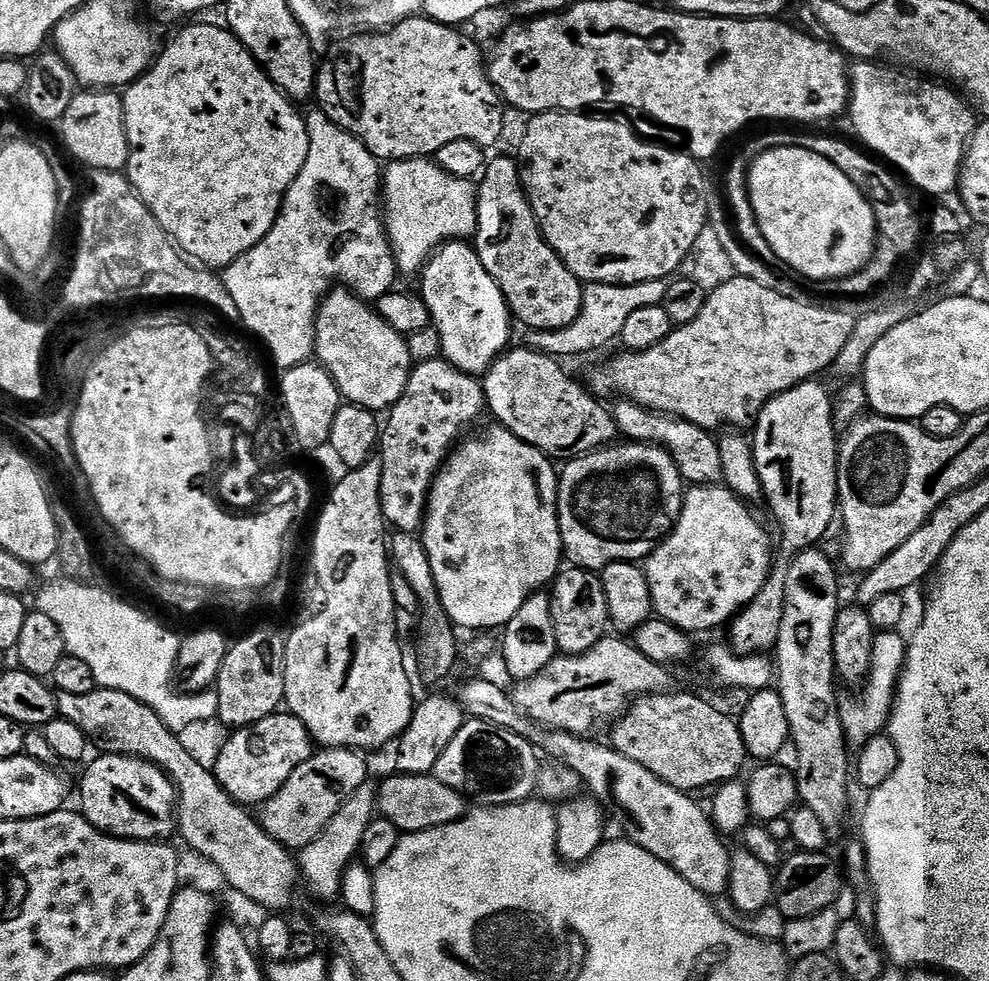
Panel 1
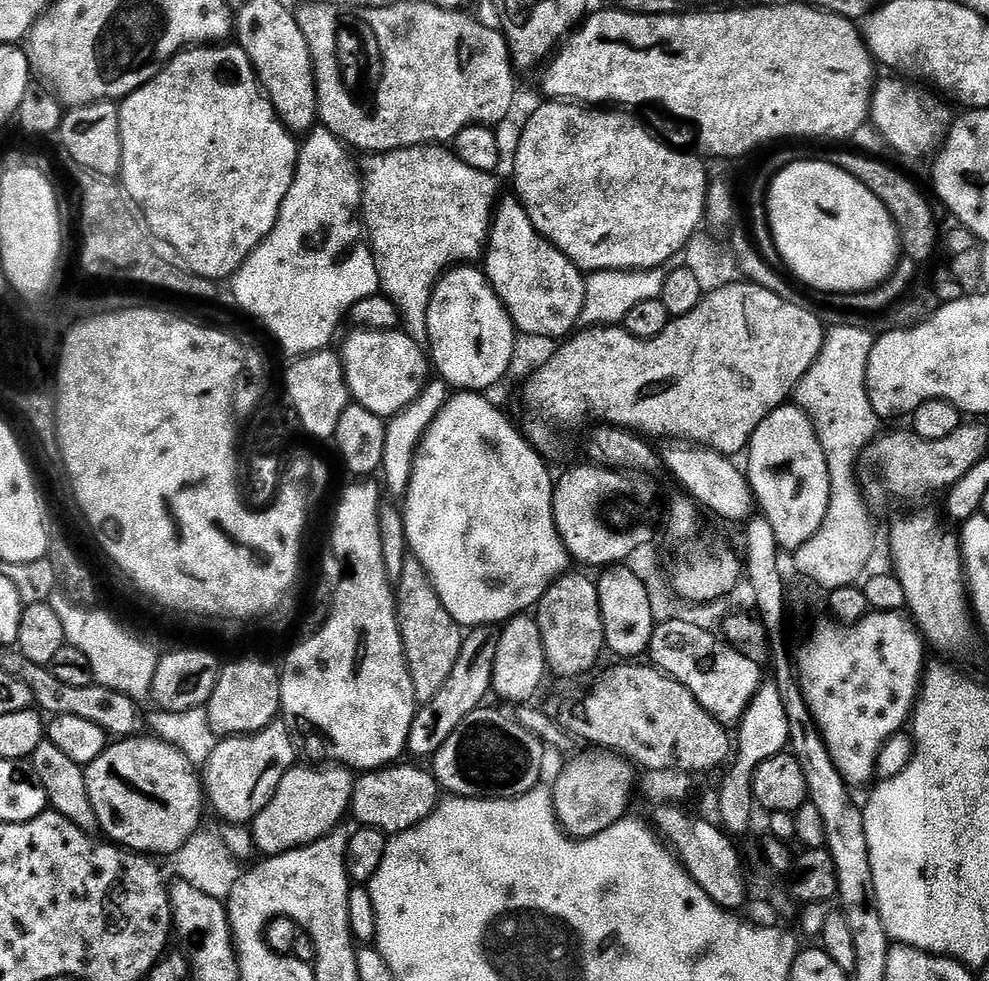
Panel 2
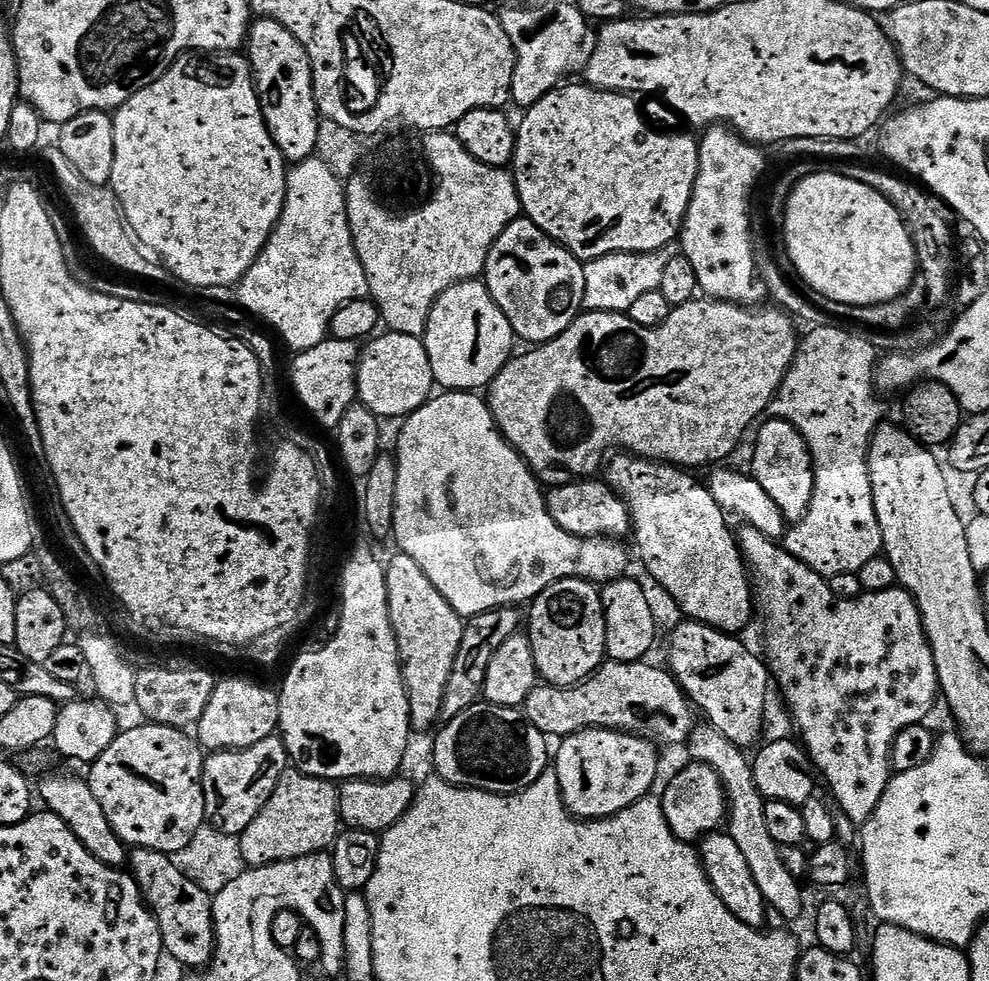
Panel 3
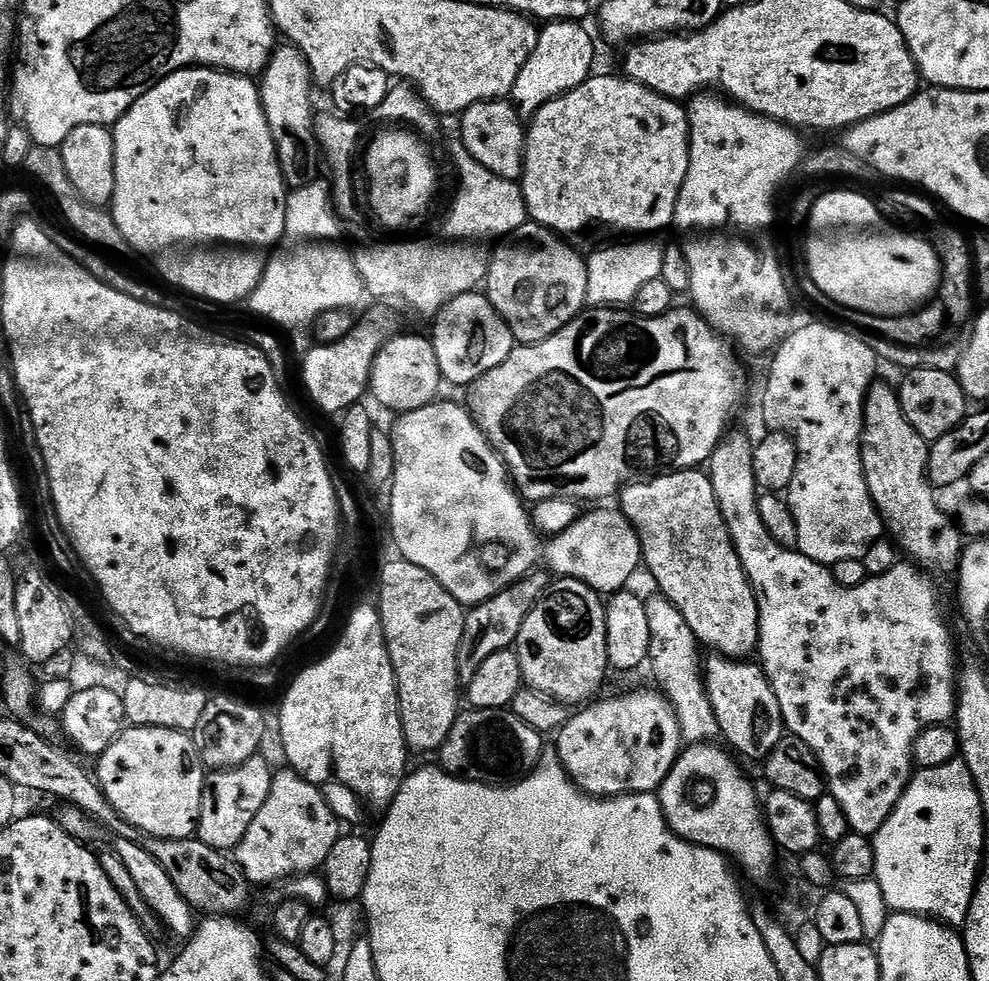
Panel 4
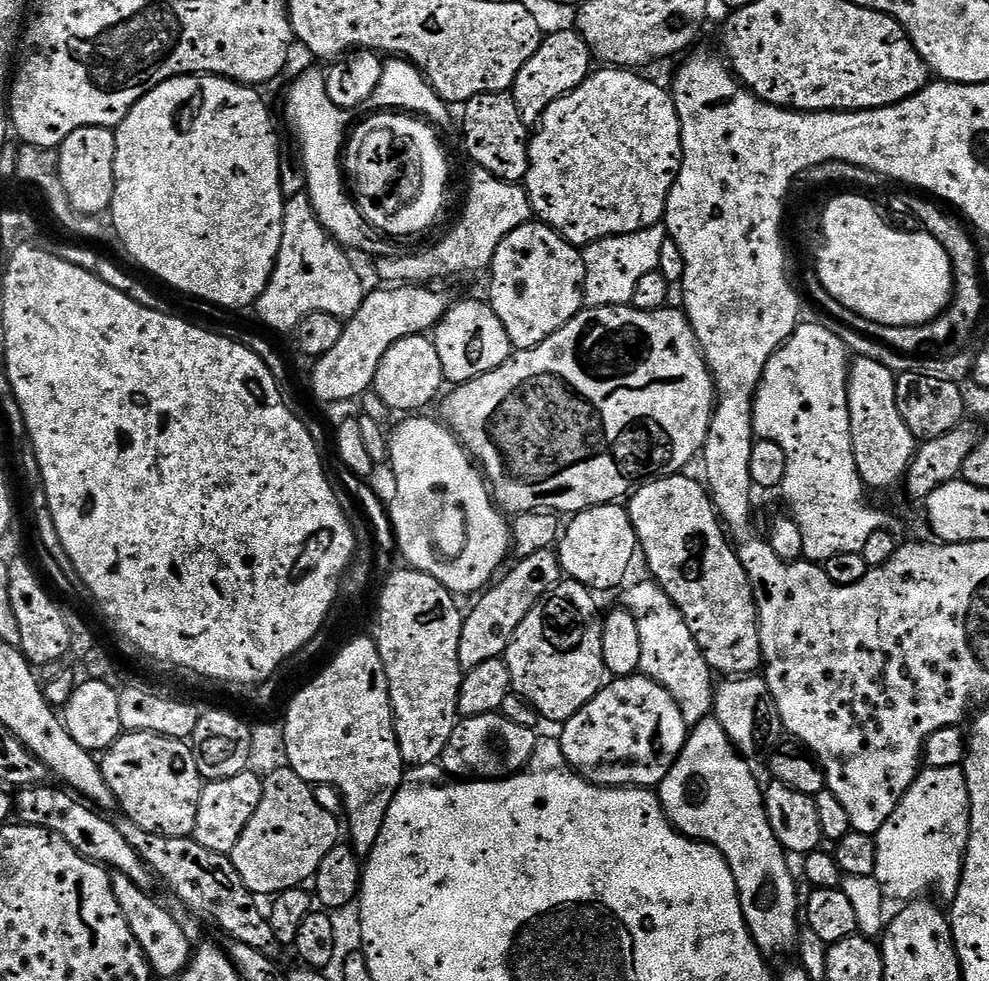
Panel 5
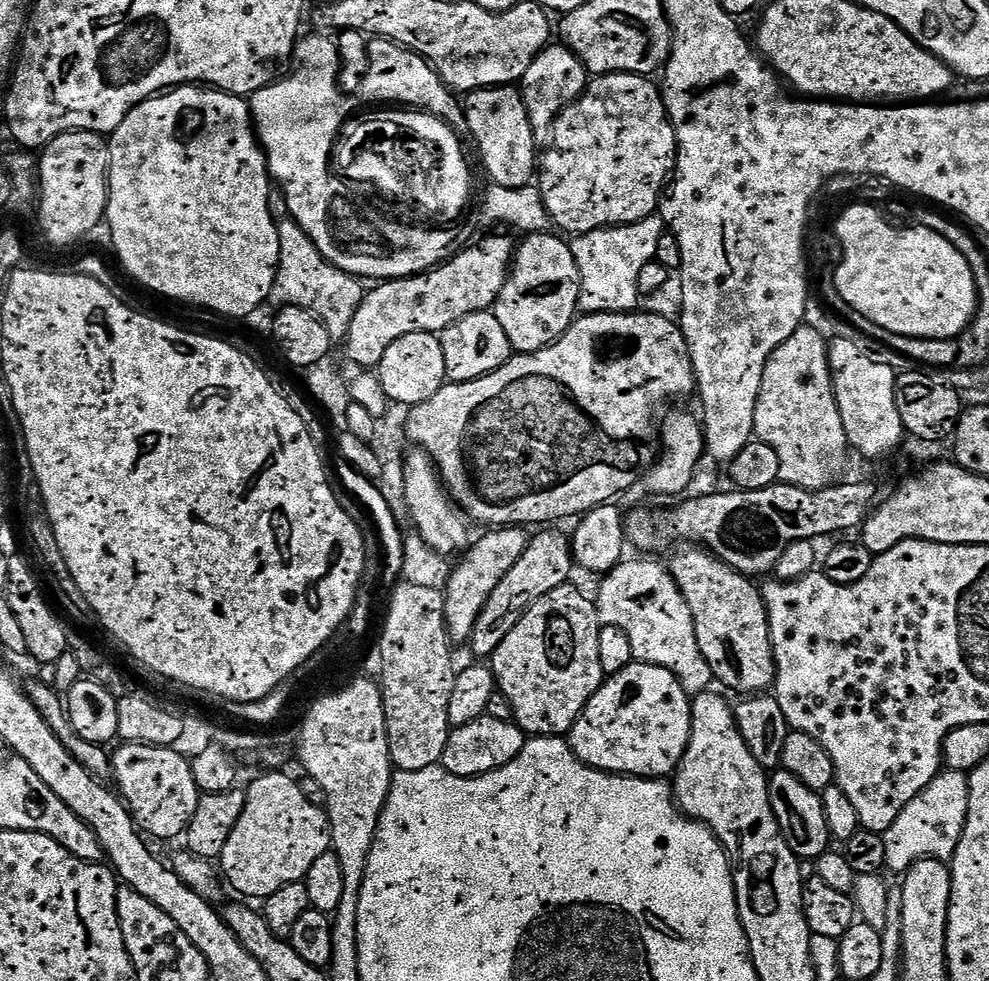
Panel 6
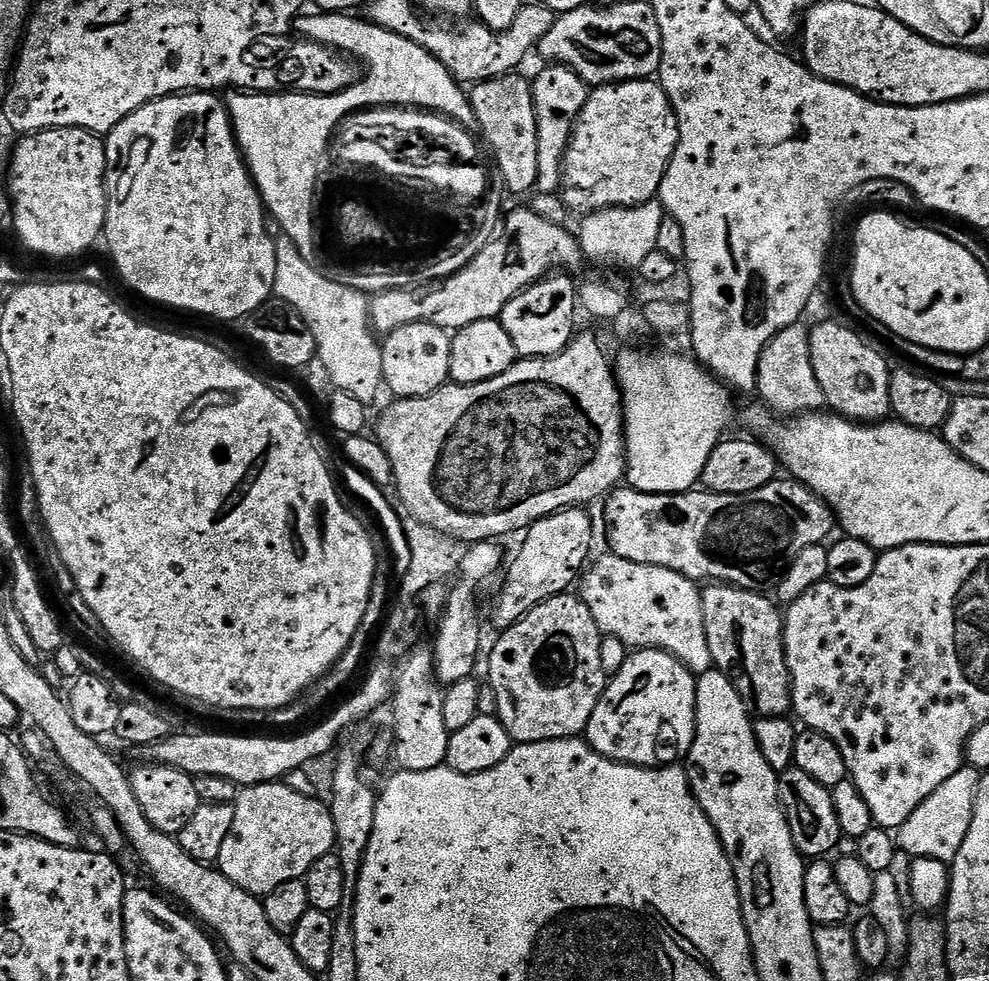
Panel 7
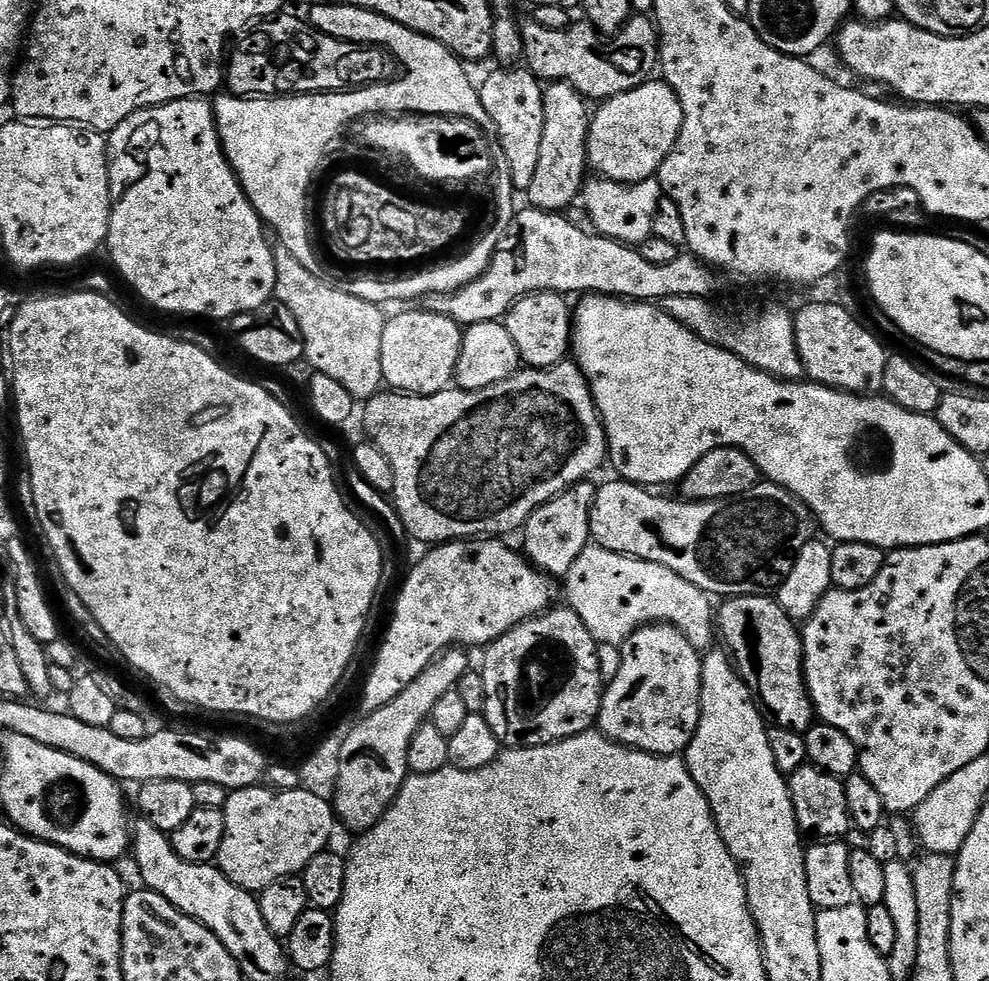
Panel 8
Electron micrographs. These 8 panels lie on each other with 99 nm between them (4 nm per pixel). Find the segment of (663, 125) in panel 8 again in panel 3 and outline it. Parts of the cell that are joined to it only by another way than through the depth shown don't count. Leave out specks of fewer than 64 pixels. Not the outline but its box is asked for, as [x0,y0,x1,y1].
[510,82,700,262]

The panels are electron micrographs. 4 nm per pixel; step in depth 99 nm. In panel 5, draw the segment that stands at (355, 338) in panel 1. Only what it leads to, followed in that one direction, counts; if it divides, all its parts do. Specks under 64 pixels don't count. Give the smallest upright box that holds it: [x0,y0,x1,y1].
[374,335,445,414]

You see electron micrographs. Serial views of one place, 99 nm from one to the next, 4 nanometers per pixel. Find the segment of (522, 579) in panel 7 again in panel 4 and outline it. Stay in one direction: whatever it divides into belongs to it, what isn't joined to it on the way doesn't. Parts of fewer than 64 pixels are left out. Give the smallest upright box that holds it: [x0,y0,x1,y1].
[458,571,549,686]

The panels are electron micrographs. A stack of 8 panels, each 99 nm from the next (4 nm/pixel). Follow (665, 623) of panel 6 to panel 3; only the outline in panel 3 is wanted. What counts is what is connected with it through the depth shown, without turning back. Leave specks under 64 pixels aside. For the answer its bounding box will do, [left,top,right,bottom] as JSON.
[686,726,804,922]

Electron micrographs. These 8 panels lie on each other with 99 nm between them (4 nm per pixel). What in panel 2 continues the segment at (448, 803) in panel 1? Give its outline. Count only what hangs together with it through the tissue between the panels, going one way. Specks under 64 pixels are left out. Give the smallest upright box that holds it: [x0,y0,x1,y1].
[350,763,442,838]

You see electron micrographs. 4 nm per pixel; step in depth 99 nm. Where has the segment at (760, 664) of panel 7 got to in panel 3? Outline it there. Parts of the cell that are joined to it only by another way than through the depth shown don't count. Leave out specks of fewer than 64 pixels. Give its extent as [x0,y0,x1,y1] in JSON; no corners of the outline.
[606,450,754,634]

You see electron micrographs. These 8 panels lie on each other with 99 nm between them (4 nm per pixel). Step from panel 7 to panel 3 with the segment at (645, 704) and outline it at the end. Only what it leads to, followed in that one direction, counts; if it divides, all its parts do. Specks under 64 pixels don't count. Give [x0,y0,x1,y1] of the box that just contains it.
[554,728,660,820]

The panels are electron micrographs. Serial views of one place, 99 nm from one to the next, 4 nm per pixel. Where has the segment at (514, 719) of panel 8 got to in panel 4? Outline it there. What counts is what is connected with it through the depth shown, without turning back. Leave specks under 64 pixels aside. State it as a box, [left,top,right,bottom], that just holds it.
[514,579,610,706]

